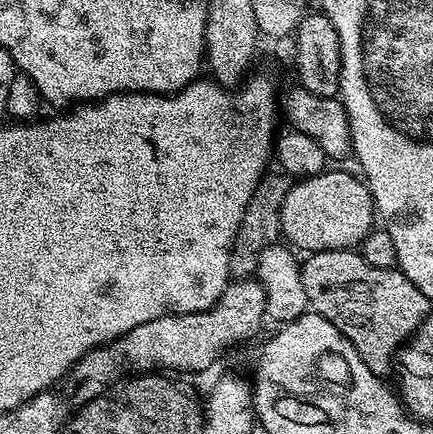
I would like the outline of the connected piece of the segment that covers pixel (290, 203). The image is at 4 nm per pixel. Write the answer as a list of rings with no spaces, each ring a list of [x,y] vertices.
[[[332,169],[290,184],[281,208],[281,237],[294,250],[305,249],[306,254],[322,253],[332,249],[356,250],[375,228],[375,206],[368,184],[360,176],[352,177],[351,174],[344,173],[341,169]]]

